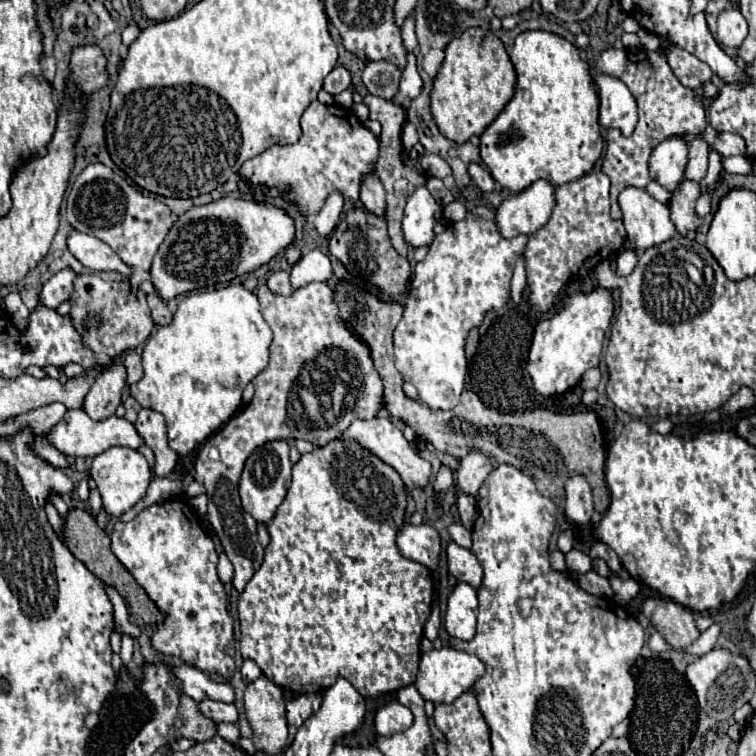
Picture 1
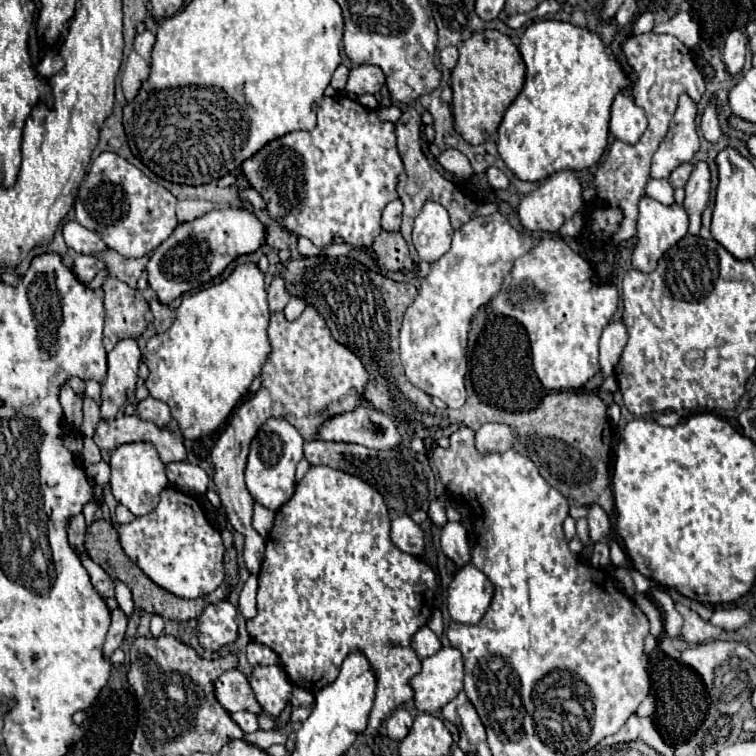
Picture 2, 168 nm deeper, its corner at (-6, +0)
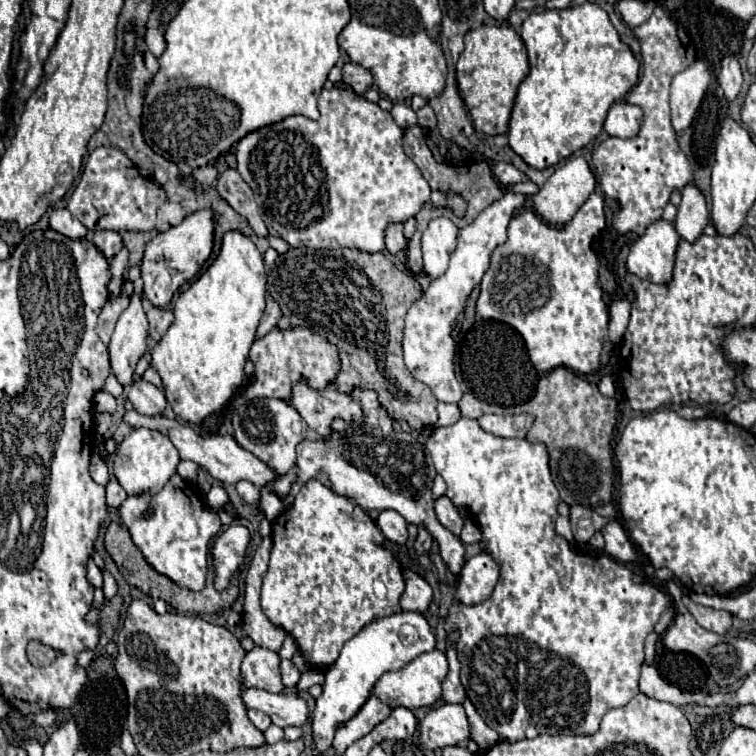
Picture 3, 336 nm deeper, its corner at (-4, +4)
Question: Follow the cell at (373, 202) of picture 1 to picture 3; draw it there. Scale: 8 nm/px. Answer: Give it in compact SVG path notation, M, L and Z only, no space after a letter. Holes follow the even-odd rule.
M390 225L386 231L386 249L390 255L398 255L406 249L408 241L402 233L402 225Z

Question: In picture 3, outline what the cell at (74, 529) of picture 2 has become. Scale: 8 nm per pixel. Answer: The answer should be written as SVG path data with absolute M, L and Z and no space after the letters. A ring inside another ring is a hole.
M94 559L88 561L88 583L90 583L92 587L102 587L102 573L100 573L100 569L96 567Z

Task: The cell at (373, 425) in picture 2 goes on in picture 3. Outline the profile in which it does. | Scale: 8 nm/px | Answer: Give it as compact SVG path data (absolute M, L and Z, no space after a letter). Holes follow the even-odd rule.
M294 383L290 405L302 415L316 437L326 437L330 433L330 423L334 417L358 421L362 415L360 405L356 405L350 395L336 391L334 385L314 391L308 383Z

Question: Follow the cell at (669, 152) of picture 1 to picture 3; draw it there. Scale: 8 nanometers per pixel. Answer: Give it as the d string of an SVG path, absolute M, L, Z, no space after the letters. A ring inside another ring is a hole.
M696 59L690 67L674 75L670 87L670 107L672 107L672 127L680 133L690 127L696 109L710 85L712 73L704 59Z

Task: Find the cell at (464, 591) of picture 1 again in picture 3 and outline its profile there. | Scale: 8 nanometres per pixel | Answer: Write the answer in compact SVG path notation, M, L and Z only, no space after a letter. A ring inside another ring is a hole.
M478 553L466 561L458 585L456 599L464 605L476 605L490 597L500 577L500 567L490 553Z

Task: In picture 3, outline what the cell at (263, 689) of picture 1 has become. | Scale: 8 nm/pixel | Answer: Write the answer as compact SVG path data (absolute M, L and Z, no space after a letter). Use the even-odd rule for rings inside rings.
M254 647L246 651L246 657L242 661L242 679L246 685L256 689L274 693L284 691L280 679L280 655L264 647Z

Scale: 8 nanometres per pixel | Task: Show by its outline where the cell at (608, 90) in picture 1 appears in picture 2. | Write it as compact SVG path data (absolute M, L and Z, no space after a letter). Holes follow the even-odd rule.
M618 93L612 103L612 117L610 117L610 133L624 141L636 143L640 135L646 131L648 119L642 107L636 107L634 99L626 93Z

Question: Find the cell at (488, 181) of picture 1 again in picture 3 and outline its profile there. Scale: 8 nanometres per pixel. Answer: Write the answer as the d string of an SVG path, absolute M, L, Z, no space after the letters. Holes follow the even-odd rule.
M498 163L498 165L494 165L494 175L496 175L496 179L498 179L504 187L514 185L514 183L524 183L524 181L528 181L528 177L526 177L520 169L516 169L514 165L510 165L510 163Z

